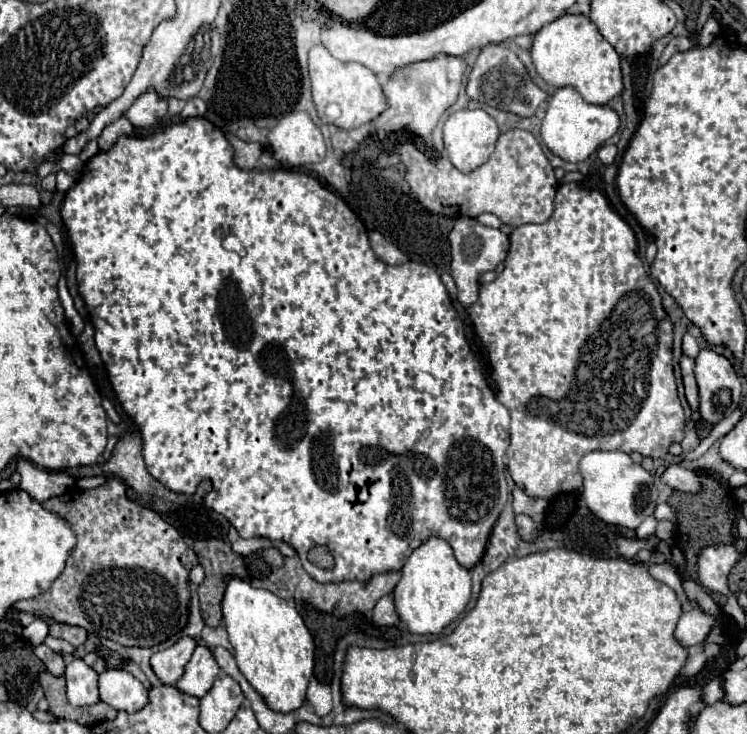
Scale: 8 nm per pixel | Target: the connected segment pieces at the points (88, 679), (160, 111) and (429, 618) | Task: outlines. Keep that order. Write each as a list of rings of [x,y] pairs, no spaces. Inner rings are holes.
[[[74,659],[66,665],[68,701],[76,707],[94,705],[100,701],[98,673],[88,667],[82,659]]]
[[[146,91],[146,95],[140,95],[134,101],[134,105],[126,111],[126,117],[134,127],[148,129],[164,119],[166,107],[168,107],[166,99],[158,99],[154,91]]]
[[[430,537],[412,555],[402,567],[402,579],[394,589],[394,607],[398,619],[406,623],[410,633],[418,635],[436,635],[442,633],[458,615],[466,609],[470,601],[470,573],[458,565],[454,559],[452,547],[438,537]]]

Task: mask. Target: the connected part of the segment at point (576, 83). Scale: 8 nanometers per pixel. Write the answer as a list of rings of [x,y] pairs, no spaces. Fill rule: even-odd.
[[[562,15],[544,25],[530,47],[536,71],[546,83],[554,87],[574,87],[586,103],[606,105],[622,91],[620,57],[614,47],[598,33],[594,23],[584,15]]]

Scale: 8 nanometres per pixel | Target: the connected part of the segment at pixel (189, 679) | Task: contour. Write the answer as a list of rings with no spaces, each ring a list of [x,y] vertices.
[[[196,647],[192,659],[184,669],[184,677],[176,683],[176,687],[186,695],[202,699],[210,691],[218,673],[220,669],[212,657],[212,651],[208,647]]]

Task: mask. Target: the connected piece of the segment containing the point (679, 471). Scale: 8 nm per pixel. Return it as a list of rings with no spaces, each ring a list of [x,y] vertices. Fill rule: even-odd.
[[[670,465],[662,477],[660,477],[666,485],[670,485],[672,489],[684,491],[684,493],[700,493],[702,491],[702,483],[698,479],[698,473],[680,465]]]

